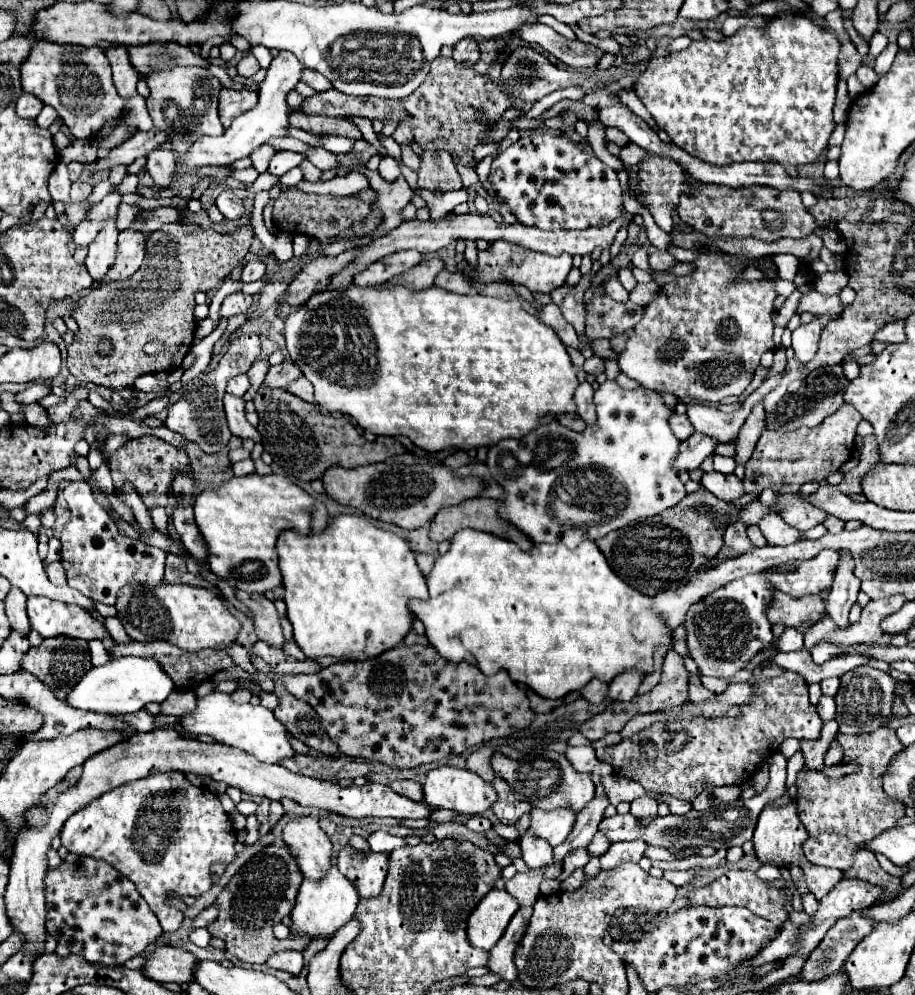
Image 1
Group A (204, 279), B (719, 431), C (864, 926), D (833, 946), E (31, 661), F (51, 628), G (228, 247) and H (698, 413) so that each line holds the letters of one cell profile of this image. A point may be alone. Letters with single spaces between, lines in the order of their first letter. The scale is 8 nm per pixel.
A G
B H
C D
E
F

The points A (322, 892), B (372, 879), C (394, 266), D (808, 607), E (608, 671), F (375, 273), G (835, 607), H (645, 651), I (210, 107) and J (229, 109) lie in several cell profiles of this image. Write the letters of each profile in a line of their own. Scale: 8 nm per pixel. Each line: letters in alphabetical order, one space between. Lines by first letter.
A
B
C F
D
E H
G
I
J

